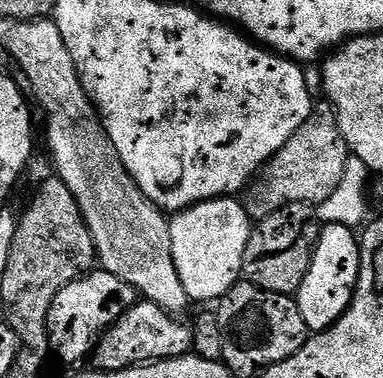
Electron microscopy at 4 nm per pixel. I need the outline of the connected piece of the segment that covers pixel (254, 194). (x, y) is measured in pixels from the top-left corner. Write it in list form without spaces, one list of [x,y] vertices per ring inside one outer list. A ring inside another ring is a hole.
[[[312,111],[297,134],[293,134],[293,138],[289,138],[289,142],[281,146],[281,150],[259,169],[247,185],[241,200],[244,210],[252,221],[258,222],[269,218],[269,214],[281,210],[286,204],[318,206],[340,186],[348,155],[349,149],[334,111]]]

